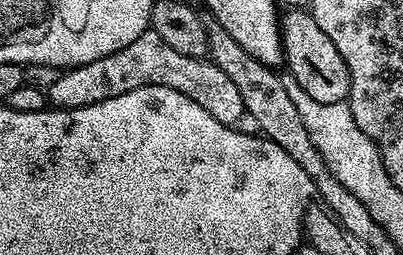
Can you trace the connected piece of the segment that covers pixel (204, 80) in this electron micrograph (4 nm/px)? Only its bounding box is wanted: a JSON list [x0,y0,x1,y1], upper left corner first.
[47,30,246,127]

